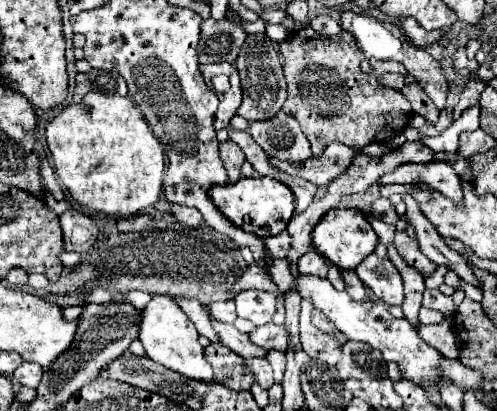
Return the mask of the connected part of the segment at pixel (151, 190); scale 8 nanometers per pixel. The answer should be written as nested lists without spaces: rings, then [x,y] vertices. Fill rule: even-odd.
[[[88,92],[80,104],[66,106],[46,126],[46,144],[54,160],[54,170],[66,186],[70,198],[90,214],[114,214],[130,218],[152,208],[162,194],[164,180],[164,148],[160,140],[148,128],[142,112],[128,96],[106,96],[100,92]]]

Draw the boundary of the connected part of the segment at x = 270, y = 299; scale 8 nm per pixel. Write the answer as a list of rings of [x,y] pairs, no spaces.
[[[242,290],[236,298],[236,314],[244,320],[250,320],[254,326],[268,324],[276,314],[278,296],[264,290]]]

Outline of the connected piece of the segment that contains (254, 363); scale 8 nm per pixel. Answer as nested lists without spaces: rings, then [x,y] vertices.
[[[252,358],[252,360],[244,360],[244,364],[248,364],[254,380],[258,384],[262,384],[262,388],[270,388],[274,378],[272,378],[272,368],[264,358]]]

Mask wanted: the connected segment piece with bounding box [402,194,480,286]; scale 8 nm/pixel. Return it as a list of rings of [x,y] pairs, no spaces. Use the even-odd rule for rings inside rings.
[[[404,194],[402,200],[406,202],[406,216],[408,220],[412,222],[414,230],[416,230],[416,238],[418,238],[418,244],[420,244],[420,250],[424,252],[424,256],[428,256],[432,262],[436,262],[438,266],[444,264],[448,266],[450,270],[454,270],[462,280],[474,284],[474,286],[480,286],[476,282],[476,276],[472,274],[468,262],[454,250],[450,250],[444,242],[444,238],[436,232],[436,228],[432,228],[432,224],[428,224],[428,218],[420,212],[416,200],[410,196],[410,194]]]

